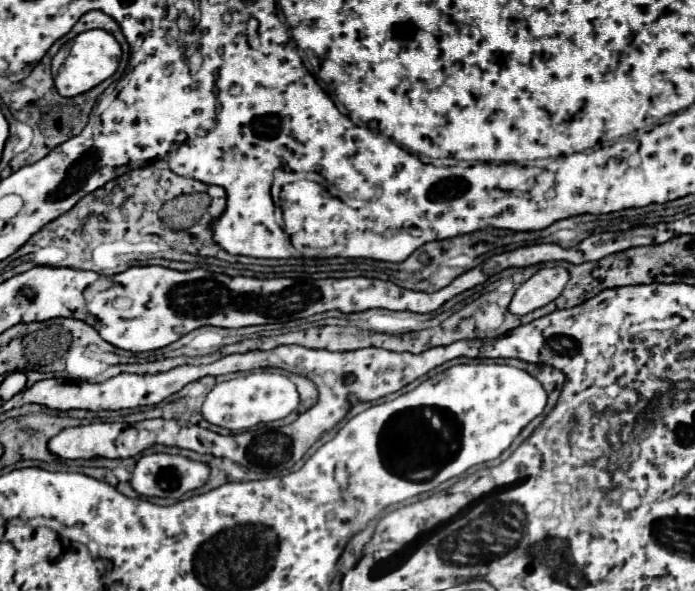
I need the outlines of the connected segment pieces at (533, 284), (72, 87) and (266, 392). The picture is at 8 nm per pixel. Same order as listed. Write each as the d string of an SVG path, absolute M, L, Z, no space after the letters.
M563 266L537 270L513 296L509 310L513 314L529 314L553 302L569 282L569 272Z
M87 30L81 32L77 38L73 38L69 56L63 56L63 46L51 60L51 70L53 70L53 80L55 88L61 96L79 96L83 92L89 92L103 80L111 78L115 70L119 68L119 58L121 58L121 46L119 42L105 30Z
M253 372L247 376L239 376L239 378L217 384L205 398L203 416L211 424L239 432L239 430L253 428L261 422L281 420L287 414L291 414L297 406L299 406L299 392L285 374Z

